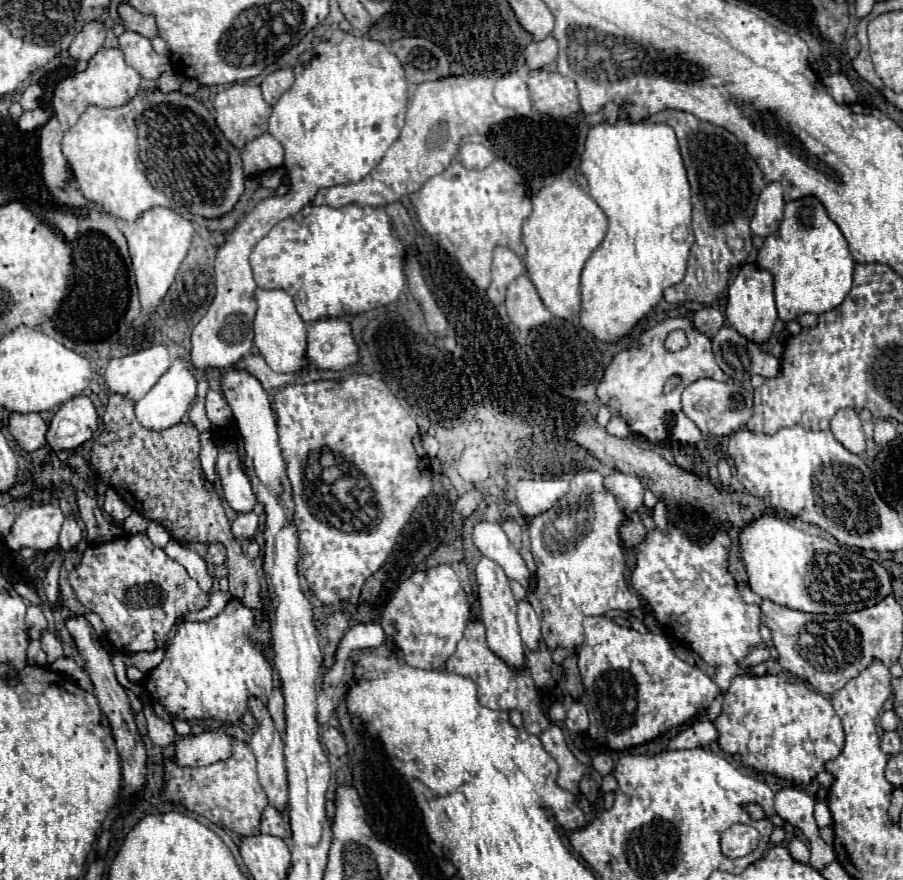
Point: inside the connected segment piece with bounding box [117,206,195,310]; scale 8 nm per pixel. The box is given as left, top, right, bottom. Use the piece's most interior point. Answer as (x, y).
(158, 240)

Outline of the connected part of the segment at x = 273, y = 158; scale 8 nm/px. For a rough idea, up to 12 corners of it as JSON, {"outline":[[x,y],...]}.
{"outline":[[269,132],[241,152],[245,176],[283,166],[283,146]]}

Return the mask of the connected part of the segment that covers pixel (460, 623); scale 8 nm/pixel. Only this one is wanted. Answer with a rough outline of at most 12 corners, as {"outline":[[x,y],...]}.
{"outline":[[449,564],[411,574],[383,612],[409,666],[455,652],[469,598]]}

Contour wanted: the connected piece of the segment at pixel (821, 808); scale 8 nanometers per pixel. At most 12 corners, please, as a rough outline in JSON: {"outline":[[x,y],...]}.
{"outline":[[815,802],[817,826],[833,822],[831,810],[825,802]]}

